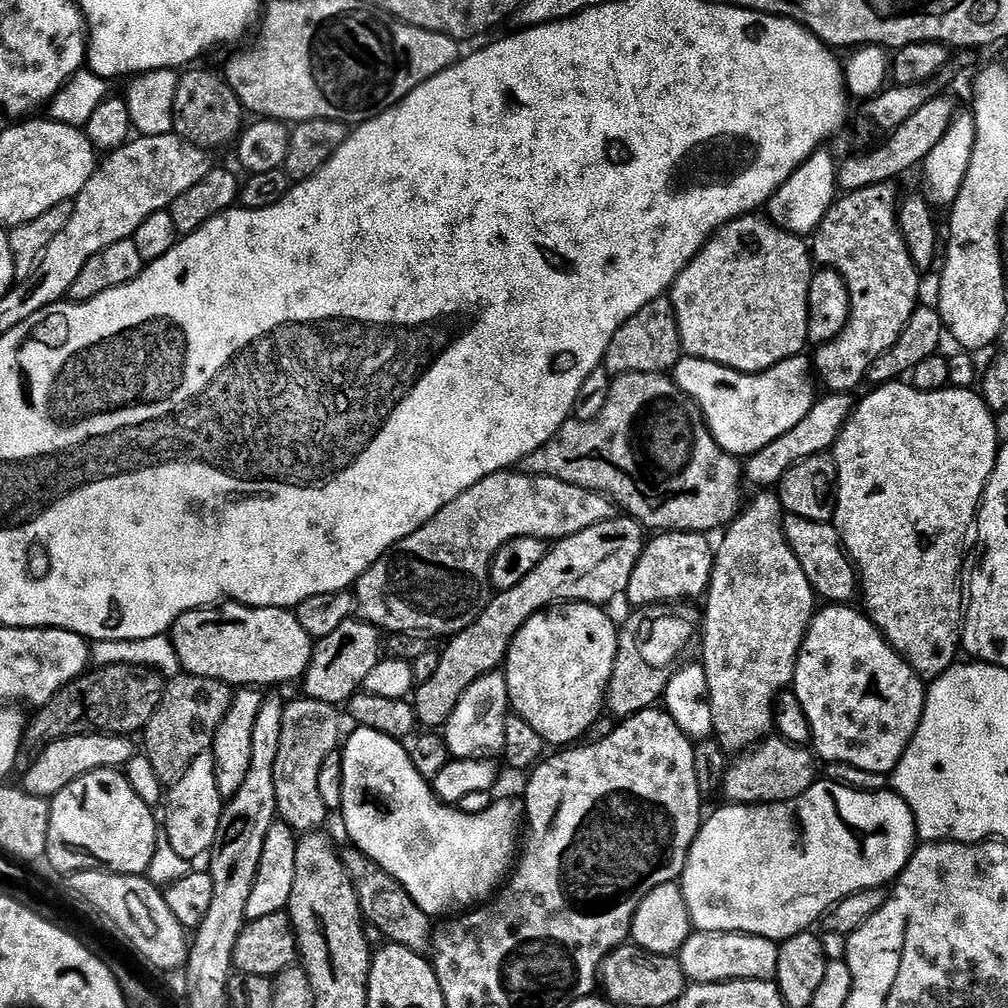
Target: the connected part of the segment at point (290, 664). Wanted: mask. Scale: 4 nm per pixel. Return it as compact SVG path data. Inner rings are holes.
M221 602L182 613L170 629L170 639L185 673L221 680L229 686L260 686L256 684L297 681L308 668L312 649L312 639L300 626L293 611L278 607L250 608L235 602Z

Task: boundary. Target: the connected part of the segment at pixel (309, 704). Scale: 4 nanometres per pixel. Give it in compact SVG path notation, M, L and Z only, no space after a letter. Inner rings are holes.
M299 698L291 704L285 703L282 714L281 737L278 738L277 757L274 758L274 794L279 819L292 829L293 833L306 834L321 827L324 815L330 809L318 794L318 770L331 752L337 751L336 735L340 728L336 725L337 709L321 700Z

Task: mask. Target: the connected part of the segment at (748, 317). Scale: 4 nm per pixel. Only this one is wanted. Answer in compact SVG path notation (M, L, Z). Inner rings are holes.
M749 214L739 216L736 220L731 220L729 224L721 226L716 235L704 245L704 249L697 254L684 269L680 271L680 276L670 289L670 299L676 311L676 321L680 331L680 347L689 356L697 356L700 360L709 360L715 364L721 364L724 368L732 368L735 372L746 372L755 374L765 372L776 364L781 364L784 360L789 360L791 356L799 356L805 351L804 344L809 343L808 339L808 294L810 292L810 282L814 271L814 257L810 251L810 244L803 236L796 236L793 232L786 232L783 228L777 228L775 224L759 215Z

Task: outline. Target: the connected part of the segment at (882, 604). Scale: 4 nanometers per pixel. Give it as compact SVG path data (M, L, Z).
M908 382L881 384L871 389L872 393L855 405L855 411L844 425L834 445L836 461L836 514L834 523L836 533L849 560L858 573L858 592L864 595L863 611L875 624L881 636L915 670L921 678L935 678L957 663L956 651L962 648L962 640L956 636L957 608L960 600L956 587L956 544L960 544L960 532L972 516L973 505L979 496L980 485L988 475L990 467L996 465L996 456L1000 453L1002 441L996 432L996 417L979 391L971 388L947 387L937 392L923 392L913 388Z

